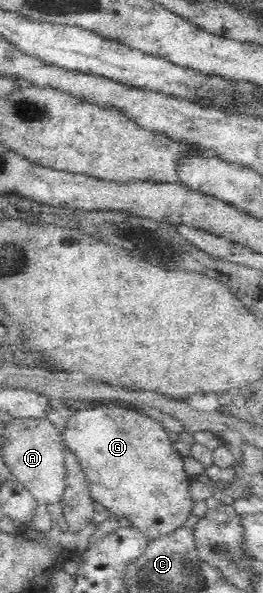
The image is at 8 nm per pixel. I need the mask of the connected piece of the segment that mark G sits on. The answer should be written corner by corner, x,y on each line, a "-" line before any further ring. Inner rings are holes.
121,406
81,409
68,417
62,435
64,445
76,452
79,457
94,500
100,502
115,516
125,520
128,525
140,530
148,539
167,536
181,528
183,522
191,516
195,500
189,491
189,482
193,478
185,472
183,458
167,437
167,431
163,429
161,420
151,419
144,413
124,409

